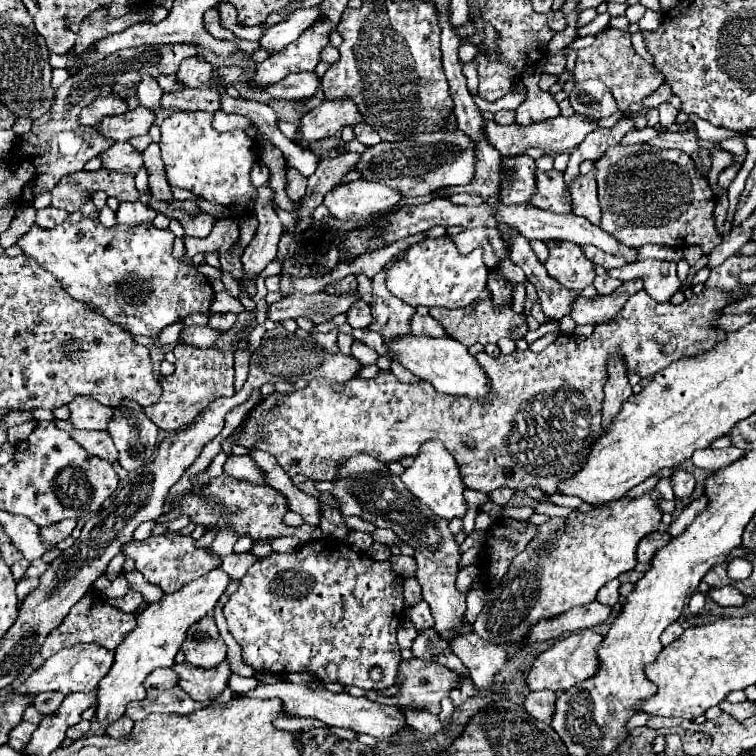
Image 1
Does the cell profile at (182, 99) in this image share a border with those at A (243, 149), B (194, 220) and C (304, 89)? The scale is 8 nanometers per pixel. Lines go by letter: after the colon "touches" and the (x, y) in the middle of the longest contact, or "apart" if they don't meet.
A: touches (194, 110)
B: apart
C: apart

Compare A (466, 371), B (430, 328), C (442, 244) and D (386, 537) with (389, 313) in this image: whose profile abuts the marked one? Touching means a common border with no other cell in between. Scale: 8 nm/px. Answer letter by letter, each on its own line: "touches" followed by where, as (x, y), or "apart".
A: touches (396, 336)
B: touches (410, 323)
C: touches (394, 294)
D: apart

